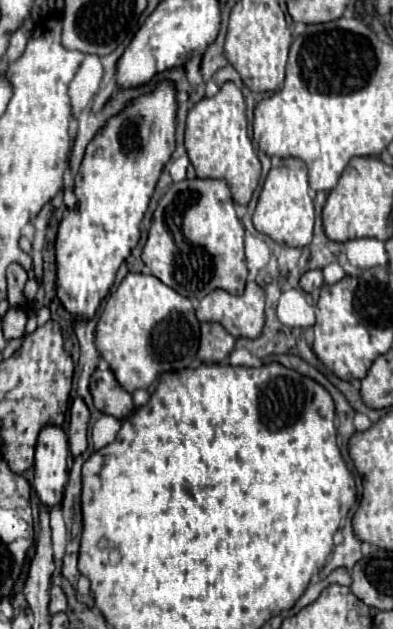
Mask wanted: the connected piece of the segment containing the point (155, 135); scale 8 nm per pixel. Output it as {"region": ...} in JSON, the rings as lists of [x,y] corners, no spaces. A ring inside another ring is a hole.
{"region":[[[160,82],[160,86],[146,96],[136,98],[126,110],[110,118],[108,124],[94,136],[86,148],[80,172],[76,174],[74,194],[78,204],[74,210],[62,218],[56,236],[56,294],[68,312],[78,314],[82,320],[90,320],[102,298],[114,284],[116,272],[122,262],[130,256],[132,248],[140,240],[140,222],[148,210],[150,196],[160,178],[162,166],[174,152],[174,130],[176,130],[176,92],[170,82]]]}

